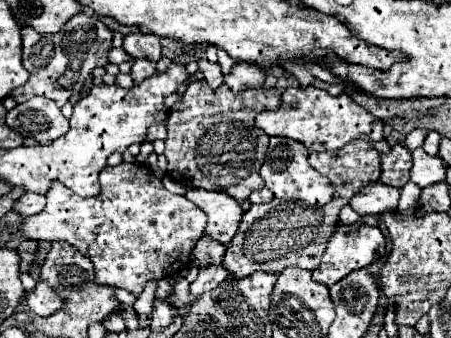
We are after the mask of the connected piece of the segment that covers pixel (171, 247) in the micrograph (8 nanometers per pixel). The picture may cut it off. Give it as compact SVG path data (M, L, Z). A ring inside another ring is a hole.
M122 162L118 166L106 166L100 172L102 192L96 198L80 198L78 194L70 192L60 182L54 182L48 190L46 208L40 214L28 216L22 224L22 234L32 240L48 240L48 242L68 242L74 244L82 256L88 256L96 270L96 282L104 286L124 288L134 296L140 296L144 286L150 280L160 280L166 276L178 274L190 262L192 248L202 238L206 228L206 214L198 210L186 196L170 194L162 180L154 176L154 172L140 162L128 164Z

